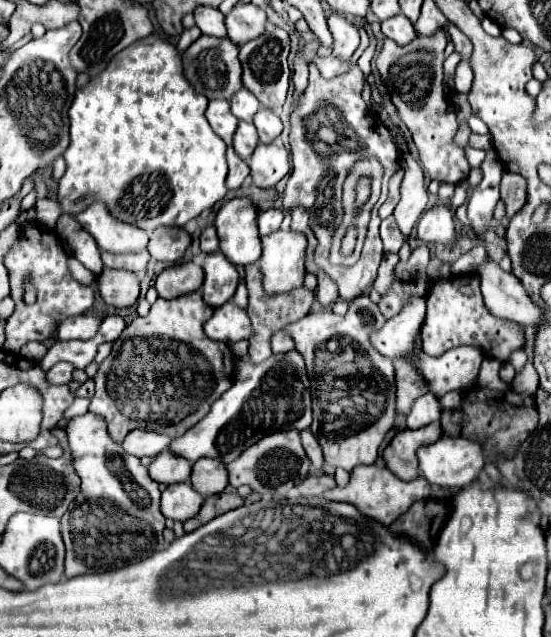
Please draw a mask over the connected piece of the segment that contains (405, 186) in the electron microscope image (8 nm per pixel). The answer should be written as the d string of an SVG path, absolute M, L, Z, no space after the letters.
M402 153L400 159L400 167L404 169L404 179L400 185L400 203L394 209L394 217L396 223L406 239L404 247L398 251L400 259L406 261L410 255L410 245L408 245L408 237L410 231L414 227L414 223L418 221L418 217L422 215L422 211L426 209L428 203L428 191L424 187L424 175L420 165L414 161L414 157L410 153Z

